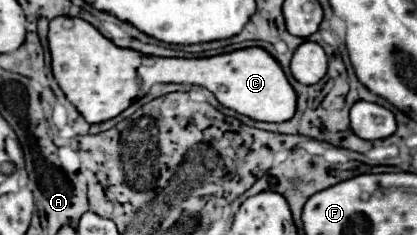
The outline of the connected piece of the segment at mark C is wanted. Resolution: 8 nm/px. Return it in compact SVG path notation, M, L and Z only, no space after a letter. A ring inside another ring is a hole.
M66 16L50 22L48 48L58 86L90 124L118 116L154 84L168 82L204 86L222 106L258 122L286 122L296 112L294 88L288 84L280 64L262 48L242 48L212 58L156 58L118 48L86 20ZM220 86L226 90L220 90Z

